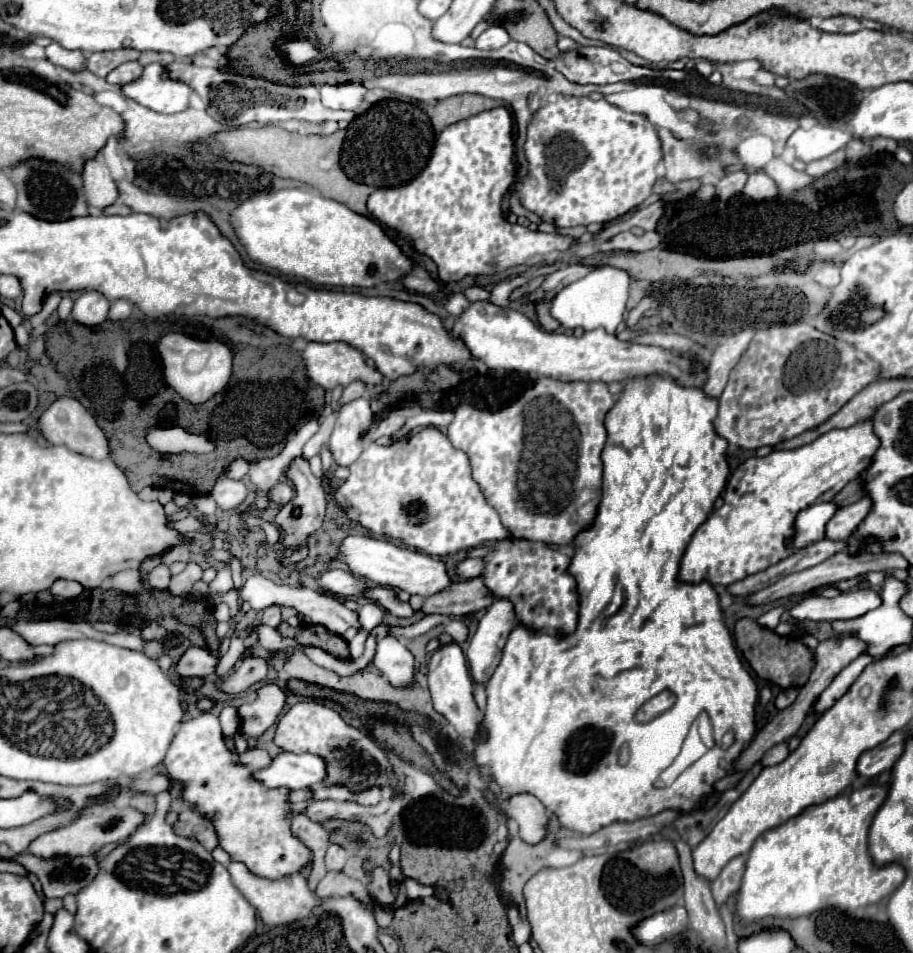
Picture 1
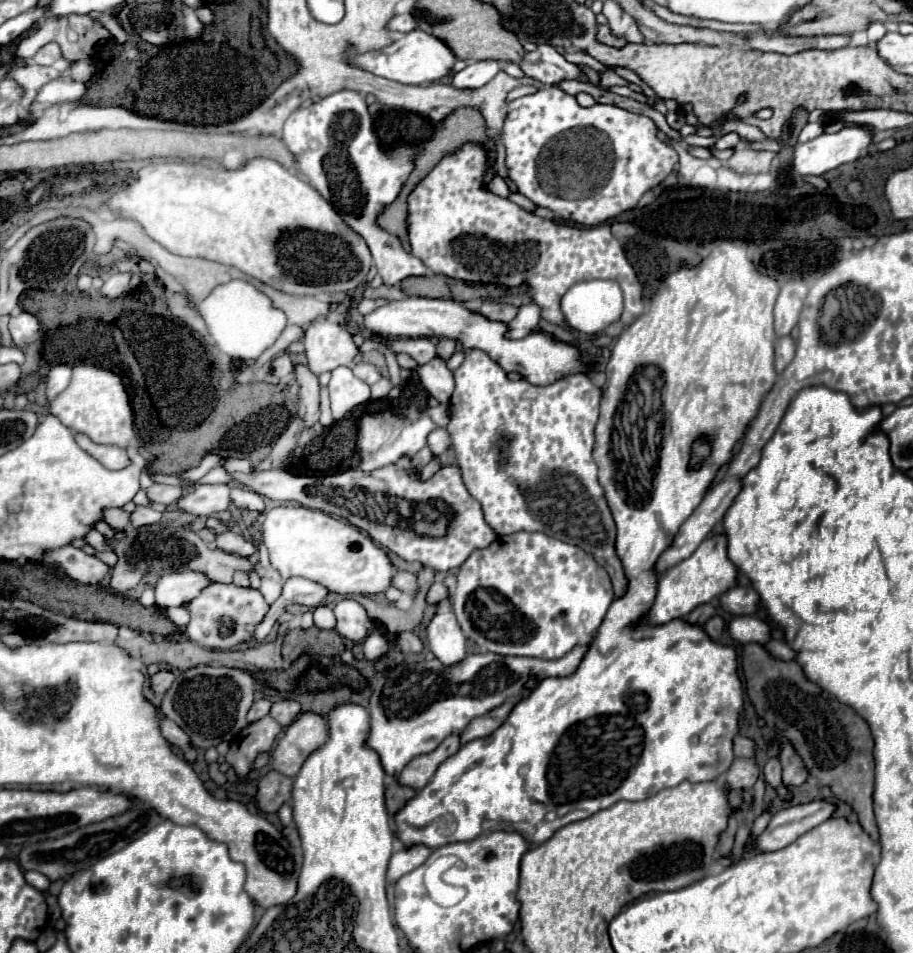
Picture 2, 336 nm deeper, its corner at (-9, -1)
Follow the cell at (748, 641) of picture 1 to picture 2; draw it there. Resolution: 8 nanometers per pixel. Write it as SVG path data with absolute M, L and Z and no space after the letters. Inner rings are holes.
M749 643L743 647L743 675L747 681L747 695L757 711L759 717L765 719L765 723L777 731L781 737L785 737L795 751L801 755L805 761L807 769L811 775L819 779L819 785L829 785L831 791L845 799L859 815L859 823L875 841L879 841L875 817L873 817L873 771L875 771L875 759L873 759L873 737L867 721L849 705L839 703L833 695L829 695L825 689L821 689L817 683L809 681L807 675L803 673L801 665L797 661L781 661L775 659L763 645L759 643Z

